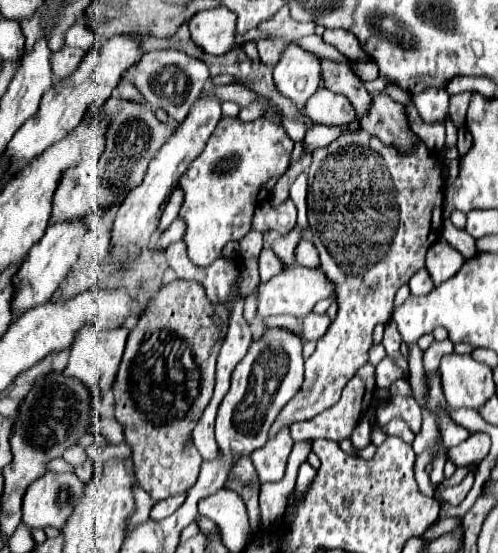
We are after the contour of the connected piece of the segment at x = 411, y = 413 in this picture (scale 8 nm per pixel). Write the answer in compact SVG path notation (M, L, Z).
M398 395L390 397L384 405L380 405L376 409L374 421L376 421L376 425L386 425L394 417L404 419L408 423L408 427L414 431L414 435L418 435L418 431L422 427L422 411L414 397L398 397Z

